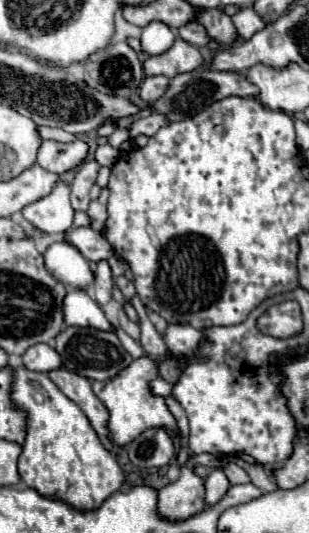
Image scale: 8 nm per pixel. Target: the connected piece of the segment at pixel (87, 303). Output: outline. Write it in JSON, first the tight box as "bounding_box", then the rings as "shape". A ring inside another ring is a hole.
{"bounding_box":[63,291,111,331],"shape":[[[69,291],[65,295],[63,319],[65,319],[65,325],[97,327],[101,331],[111,329],[111,323],[105,319],[101,307],[85,291]]]}

